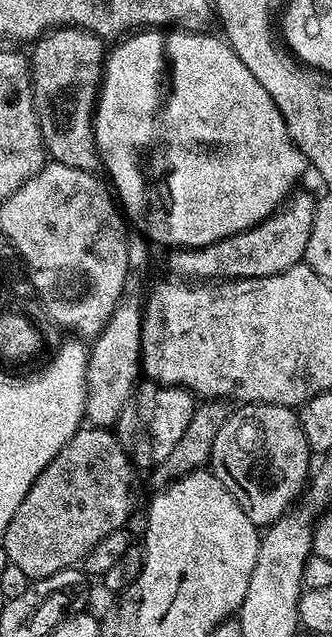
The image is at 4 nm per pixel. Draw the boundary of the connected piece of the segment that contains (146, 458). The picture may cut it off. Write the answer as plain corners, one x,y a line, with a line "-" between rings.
144,381
132,392
132,397
122,409
120,420
115,423
116,436
132,458
137,468
155,469
170,453
174,453
174,445
182,441
182,433
186,433
186,425
190,425
190,417
194,417
197,396
182,387
166,387
162,383

